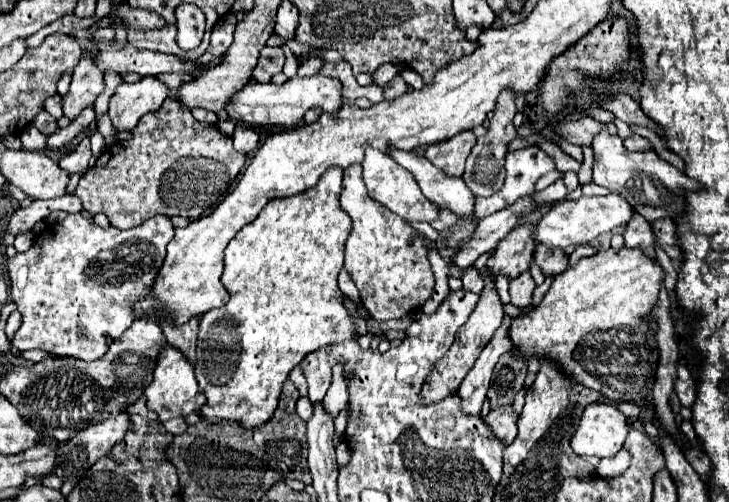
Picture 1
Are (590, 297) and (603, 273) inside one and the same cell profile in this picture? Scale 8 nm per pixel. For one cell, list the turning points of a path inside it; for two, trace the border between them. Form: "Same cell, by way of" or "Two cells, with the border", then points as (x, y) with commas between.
Same cell, by way of (601, 285)

